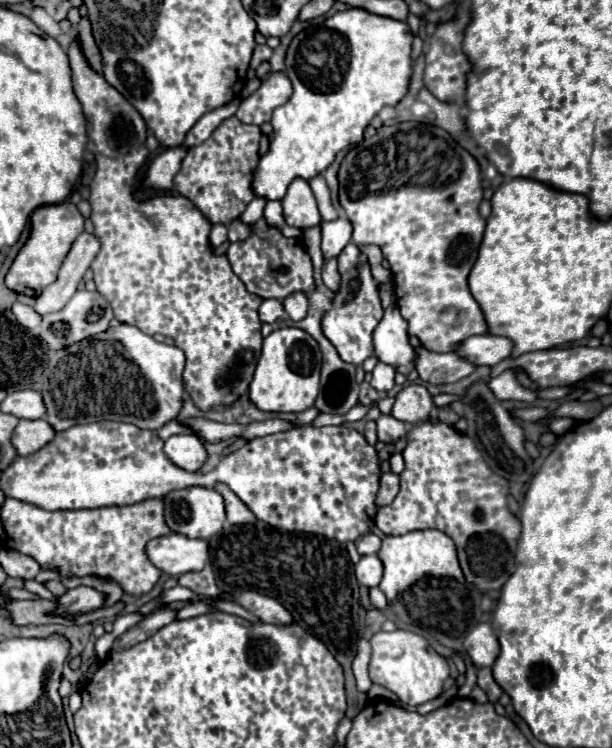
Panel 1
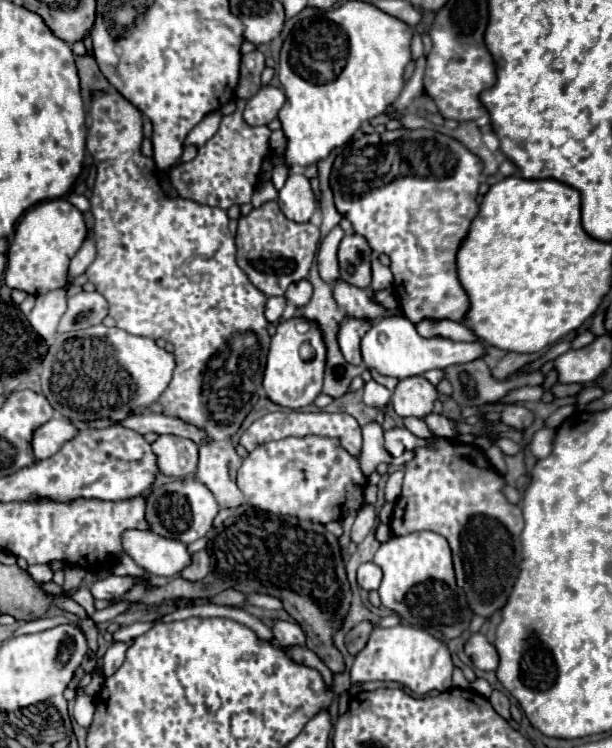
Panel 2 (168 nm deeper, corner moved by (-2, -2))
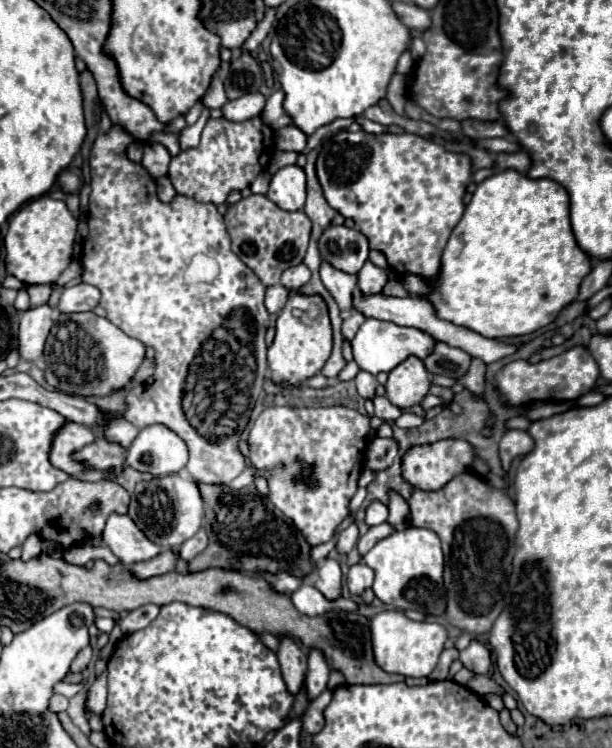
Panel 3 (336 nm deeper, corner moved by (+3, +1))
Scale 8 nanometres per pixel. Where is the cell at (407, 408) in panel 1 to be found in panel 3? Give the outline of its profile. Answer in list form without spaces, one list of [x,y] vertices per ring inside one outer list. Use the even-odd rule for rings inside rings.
[[[411,355],[405,363],[399,363],[393,371],[389,371],[389,395],[387,399],[399,409],[409,409],[427,395],[431,381],[429,373],[421,359]]]

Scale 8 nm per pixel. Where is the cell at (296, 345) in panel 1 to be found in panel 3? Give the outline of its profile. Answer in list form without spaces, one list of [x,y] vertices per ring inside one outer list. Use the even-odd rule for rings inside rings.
[[[291,293],[287,305],[281,309],[281,313],[277,317],[275,341],[267,353],[271,379],[285,387],[301,385],[305,379],[309,379],[321,371],[321,367],[325,365],[329,355],[331,355],[331,323],[329,323],[329,313],[327,313],[325,301],[321,299],[321,295],[307,297],[301,293]],[[296,309],[303,311],[301,317],[293,315],[293,311]]]

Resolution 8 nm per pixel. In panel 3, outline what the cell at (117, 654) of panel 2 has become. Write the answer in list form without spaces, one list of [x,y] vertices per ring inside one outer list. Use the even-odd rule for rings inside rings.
[[[103,673],[99,679],[95,679],[89,685],[89,693],[87,693],[87,699],[85,699],[85,709],[89,713],[101,715],[105,711],[105,705],[107,705],[107,675]]]

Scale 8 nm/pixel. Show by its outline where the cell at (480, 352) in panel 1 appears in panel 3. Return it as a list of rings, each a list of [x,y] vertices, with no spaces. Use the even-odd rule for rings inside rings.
[[[367,319],[359,327],[355,339],[351,341],[355,363],[359,365],[359,369],[363,369],[371,375],[377,375],[381,371],[389,373],[401,361],[405,361],[409,355],[417,355],[419,359],[425,359],[433,351],[433,345],[435,345],[433,337],[425,335],[423,331],[417,331],[413,327],[397,327],[395,323],[385,323],[379,319]]]

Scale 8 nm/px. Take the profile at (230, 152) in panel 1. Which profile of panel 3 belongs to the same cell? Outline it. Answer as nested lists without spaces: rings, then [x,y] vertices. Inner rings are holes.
[[[253,117],[243,123],[227,119],[209,119],[201,133],[201,143],[189,151],[181,151],[171,159],[169,179],[179,195],[191,197],[201,203],[225,203],[233,189],[245,189],[253,179],[265,171],[275,151],[273,131],[259,119]]]

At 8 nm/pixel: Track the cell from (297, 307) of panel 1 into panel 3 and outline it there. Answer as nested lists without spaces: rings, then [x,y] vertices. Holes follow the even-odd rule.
[[[301,263],[297,267],[289,267],[289,269],[283,271],[281,285],[285,285],[291,291],[297,291],[297,289],[301,289],[309,281],[309,277],[311,277],[311,271]]]

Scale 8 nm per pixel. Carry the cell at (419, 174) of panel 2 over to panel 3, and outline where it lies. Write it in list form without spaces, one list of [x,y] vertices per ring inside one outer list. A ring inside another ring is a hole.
[[[339,131],[323,143],[315,169],[327,203],[359,225],[359,231],[369,239],[369,247],[383,251],[389,267],[399,277],[407,273],[417,273],[425,279],[437,277],[445,243],[465,209],[463,195],[471,183],[471,159],[467,155],[451,153],[439,143],[411,133],[371,135],[365,131]]]

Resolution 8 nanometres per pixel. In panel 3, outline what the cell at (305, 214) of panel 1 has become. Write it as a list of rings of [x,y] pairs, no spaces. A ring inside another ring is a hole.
[[[299,165],[279,169],[269,185],[267,197],[285,211],[299,211],[305,203],[305,173]]]

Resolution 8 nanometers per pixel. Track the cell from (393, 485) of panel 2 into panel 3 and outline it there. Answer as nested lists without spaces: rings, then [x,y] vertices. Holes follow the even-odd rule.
[[[389,493],[391,495],[391,501],[389,501],[389,517],[387,517],[387,523],[395,529],[395,531],[403,531],[407,529],[411,523],[409,523],[409,503],[397,495],[397,493]]]

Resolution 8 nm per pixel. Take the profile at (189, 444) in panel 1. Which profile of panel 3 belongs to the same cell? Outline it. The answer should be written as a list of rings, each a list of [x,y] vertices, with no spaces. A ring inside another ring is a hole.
[[[149,425],[139,431],[127,449],[125,463],[155,477],[171,475],[187,465],[185,441],[165,425]]]

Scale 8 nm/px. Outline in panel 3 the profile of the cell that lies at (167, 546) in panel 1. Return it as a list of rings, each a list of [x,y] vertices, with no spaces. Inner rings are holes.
[[[109,515],[101,537],[113,555],[127,565],[151,559],[161,551],[161,547],[143,535],[143,531],[129,519],[129,515]]]

